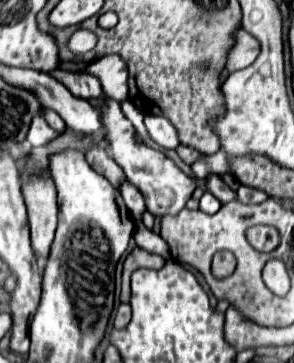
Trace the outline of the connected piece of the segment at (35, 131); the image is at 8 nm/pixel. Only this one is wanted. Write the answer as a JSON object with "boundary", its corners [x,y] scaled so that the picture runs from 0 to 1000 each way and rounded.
{"boundary":[[[116,320],[109,331],[109,347],[102,347],[102,364],[95,364],[95,391],[102,402],[143,402],[143,397],[163,397],[184,375],[197,375],[197,364],[184,364],[156,331],[143,320]]]}

